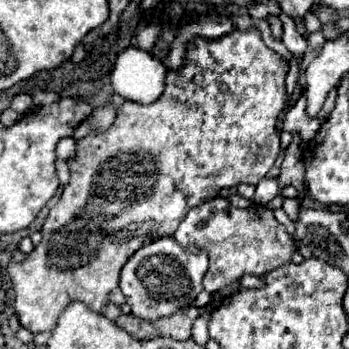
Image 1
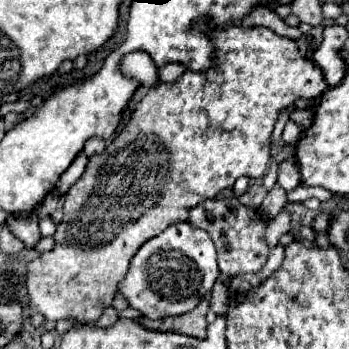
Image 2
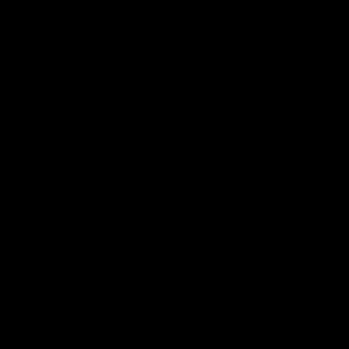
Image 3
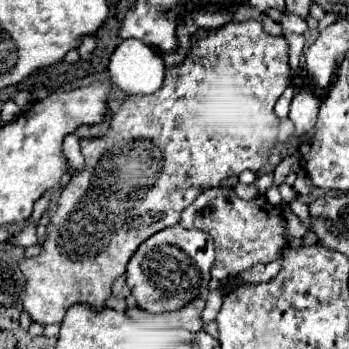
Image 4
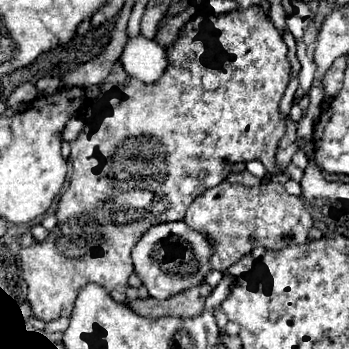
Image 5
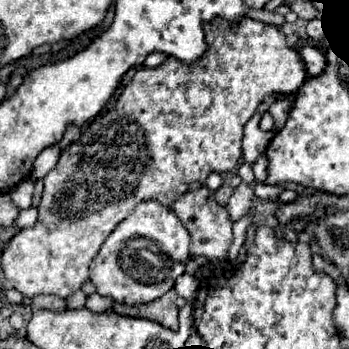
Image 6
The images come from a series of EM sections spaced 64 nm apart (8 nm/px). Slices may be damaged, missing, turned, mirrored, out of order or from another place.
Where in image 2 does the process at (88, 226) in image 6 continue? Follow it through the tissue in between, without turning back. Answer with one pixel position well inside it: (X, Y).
(186, 141)

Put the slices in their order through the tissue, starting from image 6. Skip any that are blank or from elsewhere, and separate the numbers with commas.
6, 2, 4, 1, 5

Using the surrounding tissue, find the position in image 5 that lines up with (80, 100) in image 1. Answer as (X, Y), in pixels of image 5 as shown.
(87, 86)

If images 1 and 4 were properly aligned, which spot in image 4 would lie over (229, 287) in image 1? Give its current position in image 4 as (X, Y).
(234, 275)

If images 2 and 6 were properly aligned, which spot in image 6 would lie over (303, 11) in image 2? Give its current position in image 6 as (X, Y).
(287, 2)

